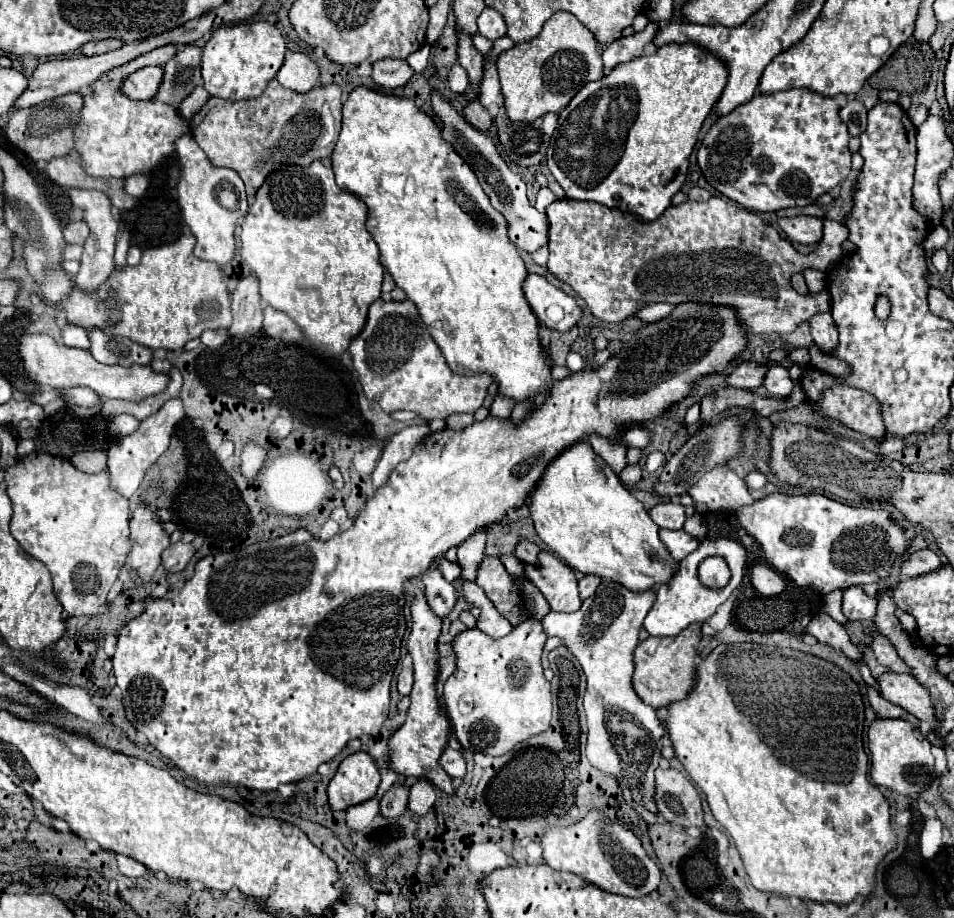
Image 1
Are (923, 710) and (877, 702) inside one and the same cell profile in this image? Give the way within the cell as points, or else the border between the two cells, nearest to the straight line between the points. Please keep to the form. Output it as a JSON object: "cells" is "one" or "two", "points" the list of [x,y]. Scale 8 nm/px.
{"cells":"two","points":[[880,692],[880,694],[886,700],[888,700],[888,702],[891,702],[892,704],[897,704],[900,708],[903,708],[907,713]]}

